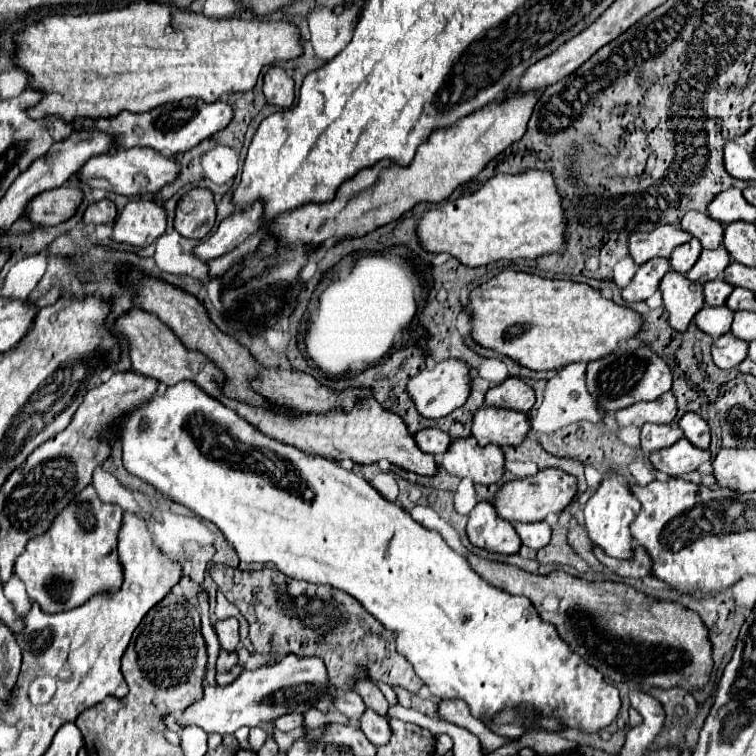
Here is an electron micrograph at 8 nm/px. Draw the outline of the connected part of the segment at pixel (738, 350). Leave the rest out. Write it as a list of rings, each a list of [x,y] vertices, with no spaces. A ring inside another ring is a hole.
[[[725,333],[725,335],[717,337],[713,341],[713,349],[711,349],[715,365],[721,369],[737,367],[747,357],[747,345],[749,345],[747,341],[735,337],[733,333]]]

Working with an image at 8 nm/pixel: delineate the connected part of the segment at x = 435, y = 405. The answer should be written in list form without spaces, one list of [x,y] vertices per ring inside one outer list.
[[[445,359],[437,363],[433,369],[421,371],[417,377],[409,381],[409,395],[415,401],[415,407],[423,417],[439,419],[461,407],[471,395],[471,369],[463,359]]]

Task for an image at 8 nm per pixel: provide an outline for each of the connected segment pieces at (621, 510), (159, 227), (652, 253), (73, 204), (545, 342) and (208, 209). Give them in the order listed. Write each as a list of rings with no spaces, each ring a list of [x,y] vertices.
[[[609,469],[607,477],[599,483],[599,487],[585,505],[585,527],[589,531],[591,541],[599,545],[603,551],[607,551],[607,555],[611,557],[619,557],[619,559],[631,557],[633,541],[629,533],[629,523],[637,519],[639,511],[641,511],[641,503],[631,495],[631,487],[623,481],[623,477],[615,469]]]
[[[131,199],[115,221],[111,239],[137,247],[151,245],[165,233],[167,211],[153,199]]]
[[[659,225],[651,233],[633,233],[629,239],[629,255],[637,265],[653,259],[653,257],[669,257],[671,251],[691,241],[691,233],[675,227],[675,225]]]
[[[65,183],[57,189],[35,195],[25,207],[25,217],[31,223],[57,225],[57,223],[69,219],[77,211],[81,199],[83,199],[83,193]]]
[[[501,271],[469,295],[473,339],[533,371],[561,369],[575,361],[597,361],[619,349],[621,341],[637,337],[645,321],[641,313],[617,305],[585,283],[545,279],[531,273]]]
[[[193,187],[185,193],[175,211],[175,229],[189,239],[205,239],[215,223],[215,201],[209,189]]]

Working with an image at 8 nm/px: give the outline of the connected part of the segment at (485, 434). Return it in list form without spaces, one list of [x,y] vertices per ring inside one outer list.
[[[481,407],[473,417],[473,437],[481,445],[521,445],[529,431],[529,415],[521,411]]]

